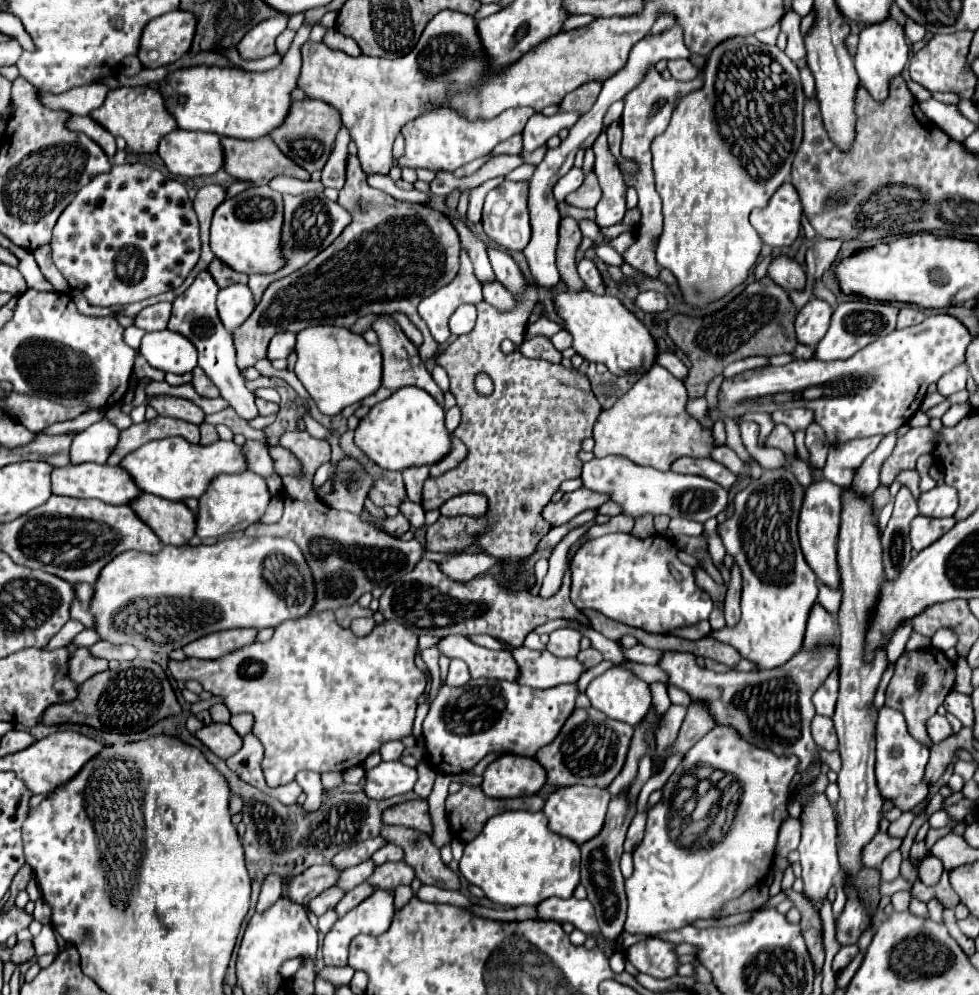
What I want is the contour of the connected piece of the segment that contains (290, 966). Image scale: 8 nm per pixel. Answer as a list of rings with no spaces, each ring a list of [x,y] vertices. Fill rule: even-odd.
[[[293,958],[293,960],[287,960],[283,966],[281,966],[281,974],[283,974],[283,978],[291,978],[301,966],[303,966],[303,958]]]

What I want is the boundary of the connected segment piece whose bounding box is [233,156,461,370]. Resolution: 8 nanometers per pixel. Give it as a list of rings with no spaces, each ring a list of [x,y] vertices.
[[[349,156],[347,160],[347,182],[339,190],[337,202],[351,214],[351,222],[341,236],[307,266],[273,282],[263,292],[253,314],[233,334],[239,370],[263,358],[271,336],[279,330],[297,334],[315,324],[351,328],[367,314],[407,314],[424,339],[418,348],[421,360],[426,363],[439,352],[427,324],[417,314],[417,304],[457,276],[461,244],[451,218],[423,204],[401,202],[371,188],[365,182],[365,172],[357,156]]]

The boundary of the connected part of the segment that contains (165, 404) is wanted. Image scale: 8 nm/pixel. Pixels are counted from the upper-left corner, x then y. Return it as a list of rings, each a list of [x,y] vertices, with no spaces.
[[[157,394],[157,396],[147,396],[147,404],[159,412],[159,416],[171,416],[171,418],[181,418],[191,424],[201,424],[203,422],[203,410],[197,408],[193,402],[177,396],[167,396],[167,394]]]

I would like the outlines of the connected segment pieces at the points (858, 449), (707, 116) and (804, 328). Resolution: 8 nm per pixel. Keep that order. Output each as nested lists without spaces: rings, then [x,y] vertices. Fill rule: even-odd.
[[[873,436],[873,438],[851,440],[839,446],[831,446],[827,464],[823,468],[823,476],[829,482],[839,484],[841,488],[847,488],[847,484],[851,484],[853,480],[853,470],[861,466],[865,456],[871,454],[879,446],[881,440],[883,436]]]
[[[737,36],[717,44],[713,52],[707,56],[701,78],[703,78],[703,86],[683,96],[677,102],[669,128],[661,136],[657,136],[651,144],[655,186],[663,200],[663,232],[657,246],[657,264],[673,272],[673,276],[679,282],[679,288],[683,290],[685,302],[693,306],[703,306],[731,292],[747,278],[751,266],[755,264],[761,252],[761,238],[751,226],[749,214],[753,208],[763,208],[767,200],[773,196],[773,192],[789,178],[791,162],[803,140],[803,106],[805,106],[805,94],[803,94],[797,64],[779,46],[765,46],[755,36],[747,36],[747,38]],[[771,62],[779,62],[783,66],[783,78],[779,84],[767,82],[769,76],[765,70],[771,68]],[[723,72],[727,74],[727,80],[737,82],[749,92],[755,92],[771,102],[767,114],[769,126],[761,142],[761,148],[765,146],[763,152],[767,154],[767,158],[765,162],[759,162],[759,166],[753,164],[751,168],[751,164],[745,164],[739,154],[731,152],[731,144],[721,136],[721,124],[717,118],[717,96],[723,94],[719,90],[719,78]]]
[[[811,298],[797,314],[795,318],[795,332],[797,340],[807,346],[815,346],[827,332],[829,328],[829,318],[831,318],[831,304],[821,300],[821,298]]]

